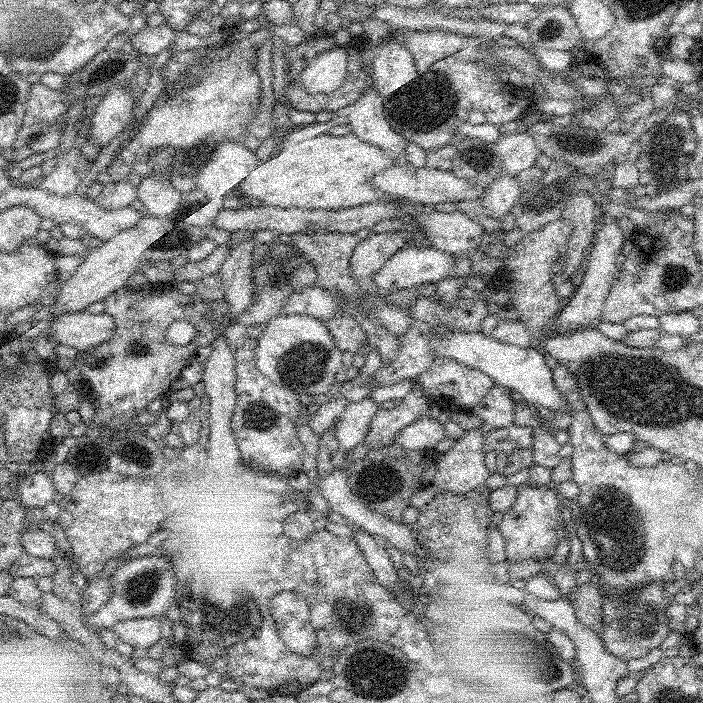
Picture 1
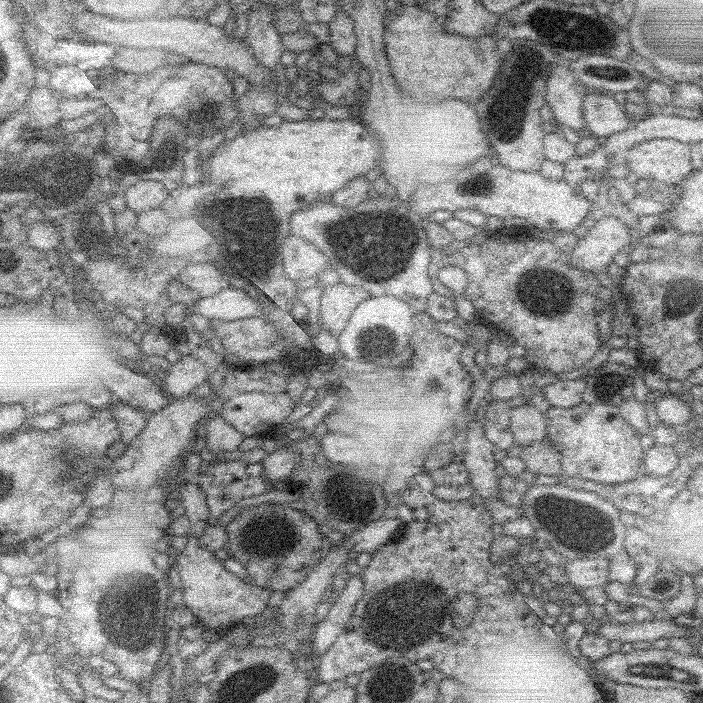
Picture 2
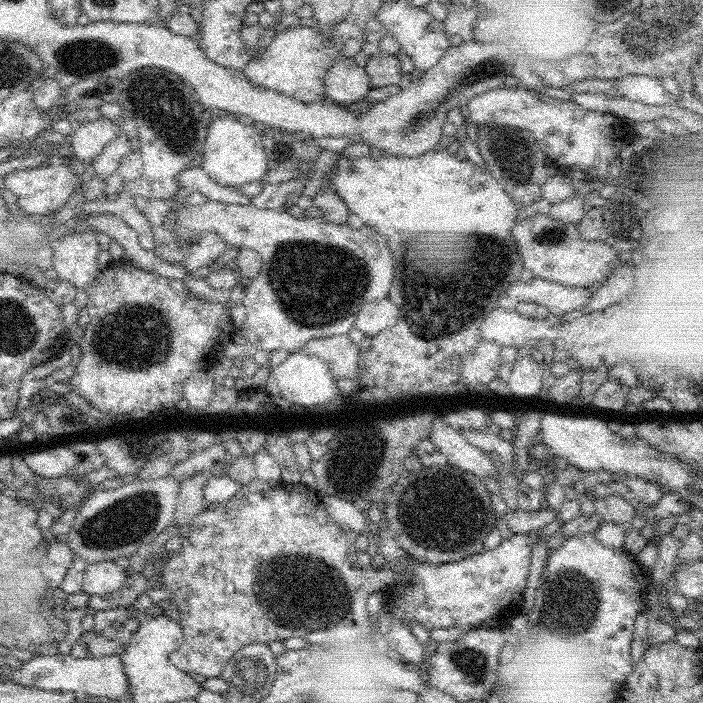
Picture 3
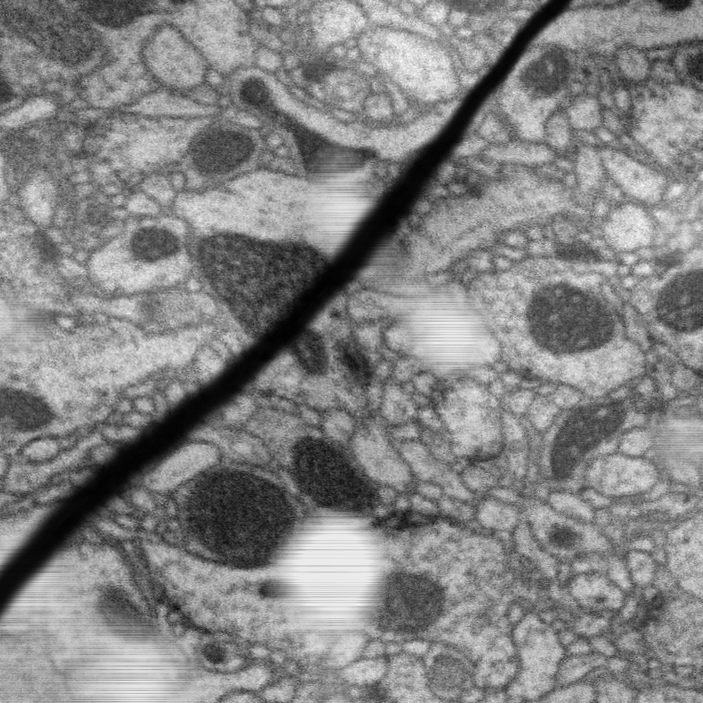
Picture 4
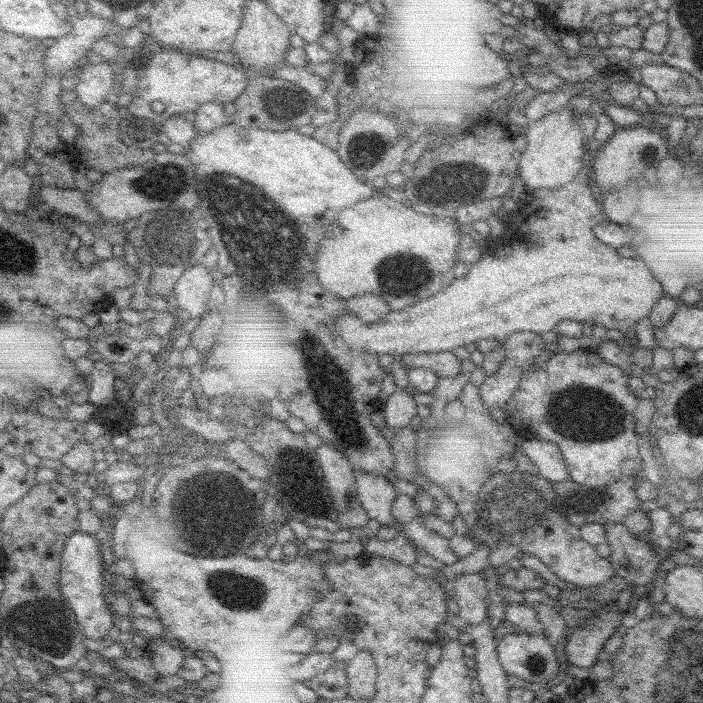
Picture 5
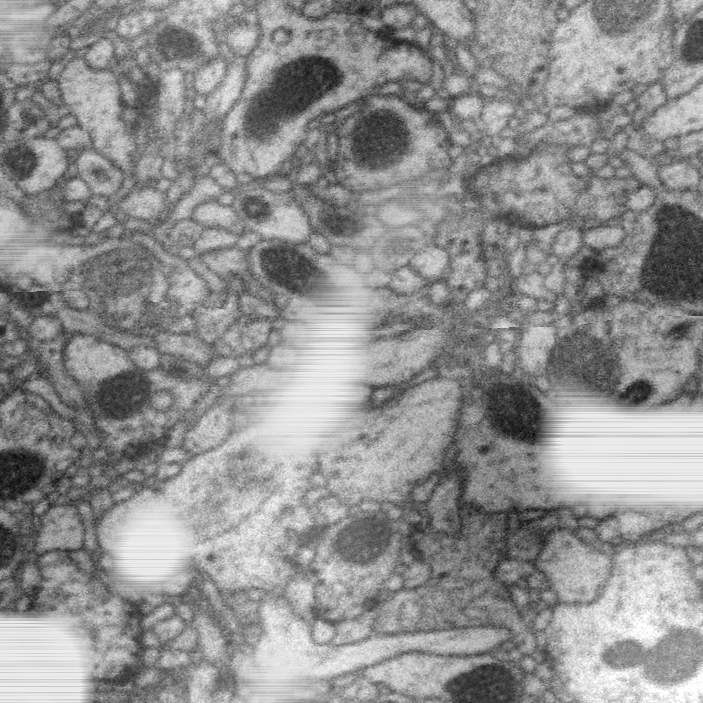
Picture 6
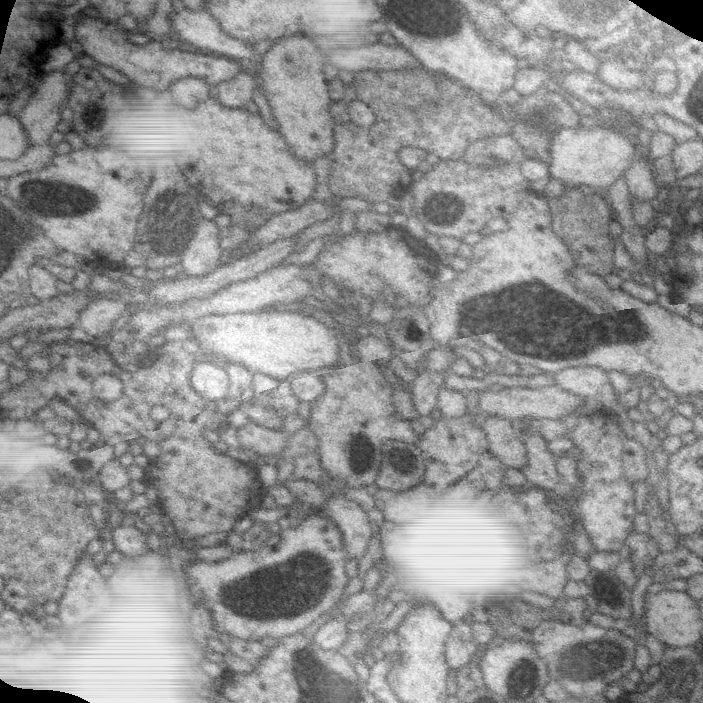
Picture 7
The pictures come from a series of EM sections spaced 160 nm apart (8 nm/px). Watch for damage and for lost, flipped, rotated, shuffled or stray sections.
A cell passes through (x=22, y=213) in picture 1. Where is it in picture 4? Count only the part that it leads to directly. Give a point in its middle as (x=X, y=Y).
(x=643, y=185)

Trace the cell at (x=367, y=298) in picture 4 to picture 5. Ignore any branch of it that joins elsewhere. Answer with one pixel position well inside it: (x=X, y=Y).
(x=447, y=365)

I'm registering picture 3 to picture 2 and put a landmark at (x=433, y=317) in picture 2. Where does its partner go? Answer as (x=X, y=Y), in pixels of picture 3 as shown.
(x=259, y=357)

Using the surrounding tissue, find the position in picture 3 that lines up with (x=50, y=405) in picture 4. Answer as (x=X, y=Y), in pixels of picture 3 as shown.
(x=678, y=399)

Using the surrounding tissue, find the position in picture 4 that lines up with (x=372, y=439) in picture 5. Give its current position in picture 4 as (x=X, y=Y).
(x=386, y=421)

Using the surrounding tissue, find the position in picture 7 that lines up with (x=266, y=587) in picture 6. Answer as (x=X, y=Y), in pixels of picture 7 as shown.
(x=553, y=223)

